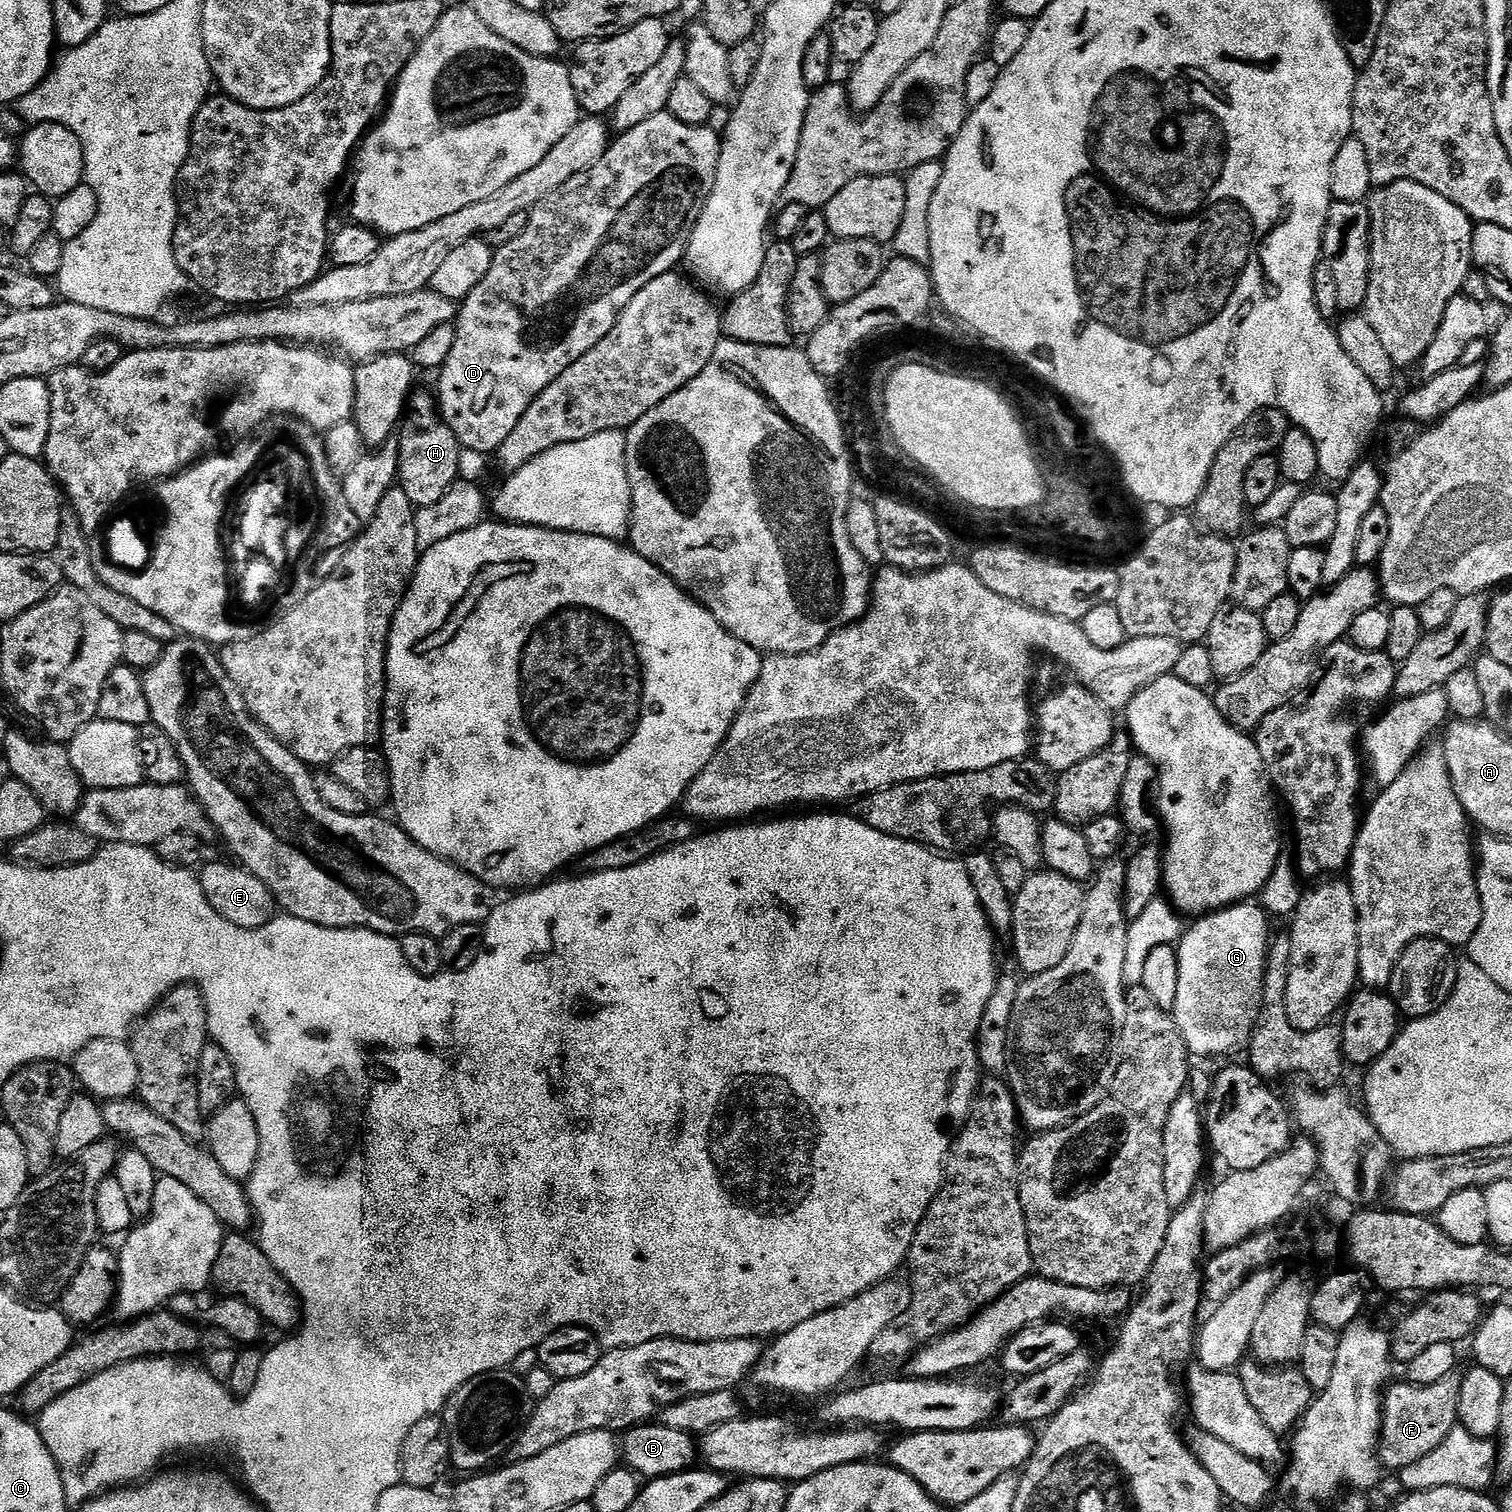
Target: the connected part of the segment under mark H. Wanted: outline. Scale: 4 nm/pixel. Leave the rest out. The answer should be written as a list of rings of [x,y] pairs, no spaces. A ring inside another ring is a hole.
[[[416,390],[409,396],[401,434],[401,438],[398,438],[400,446],[398,487],[406,490],[406,498],[410,498],[416,509],[434,506],[436,502],[441,502],[461,475],[459,472],[462,449],[454,430],[450,430],[450,426],[446,426],[446,422],[441,418],[438,400],[433,393],[431,396],[428,392]]]

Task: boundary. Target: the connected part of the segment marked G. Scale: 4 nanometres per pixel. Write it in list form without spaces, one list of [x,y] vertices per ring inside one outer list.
[[[1247,900],[1197,920],[1176,944],[1178,987],[1170,1014],[1189,1053],[1208,1058],[1228,1054],[1251,1041],[1264,997],[1270,918],[1259,903]]]

